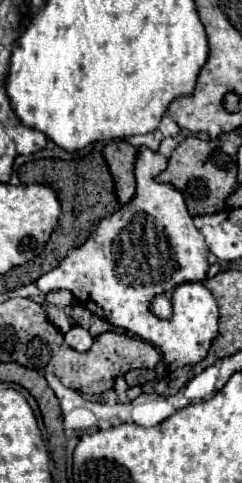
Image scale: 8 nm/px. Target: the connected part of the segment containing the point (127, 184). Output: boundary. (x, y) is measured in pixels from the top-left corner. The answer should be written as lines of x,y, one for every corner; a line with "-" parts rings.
111,141
103,149
105,161
115,181
115,195
121,207
127,205
135,193
135,175
133,175
135,153
137,147
129,145
127,141

